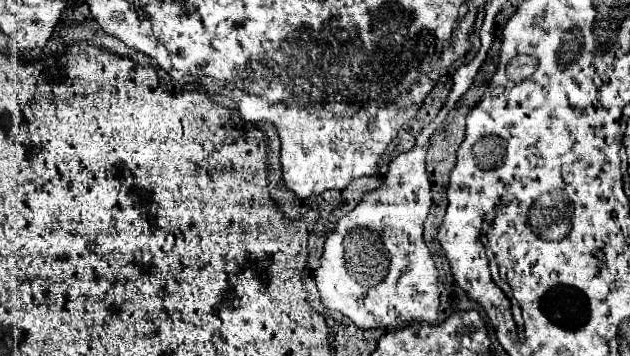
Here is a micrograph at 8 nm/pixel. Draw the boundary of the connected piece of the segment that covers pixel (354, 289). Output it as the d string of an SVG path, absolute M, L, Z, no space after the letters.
M438 113L432 122L433 125L421 131L413 149L391 161L383 185L371 193L365 193L361 203L337 223L335 231L325 241L325 251L315 271L321 301L325 307L335 309L345 317L349 317L361 329L399 329L409 323L433 325L437 321L439 275L423 239L423 221L427 219L429 209L433 205L431 183L425 171L425 153L433 131L445 119L445 113Z

